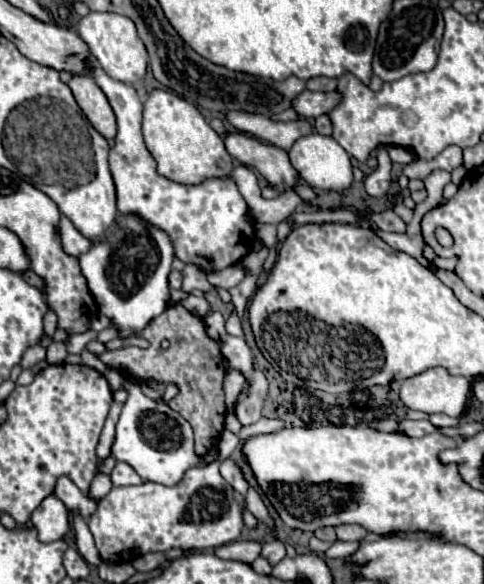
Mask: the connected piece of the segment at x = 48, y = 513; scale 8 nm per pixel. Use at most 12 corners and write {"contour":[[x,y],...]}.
{"contour":[[54,494],[30,516],[42,542],[60,540],[70,528],[68,508]]}

